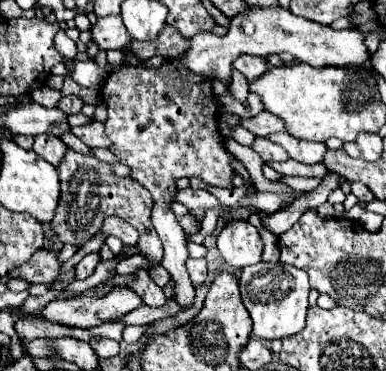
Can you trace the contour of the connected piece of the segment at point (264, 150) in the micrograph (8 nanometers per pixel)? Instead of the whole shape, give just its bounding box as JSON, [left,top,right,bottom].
[252,138,288,162]

